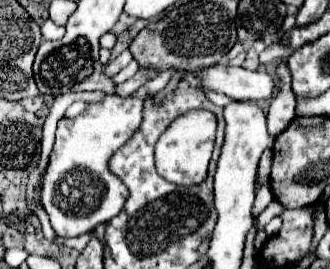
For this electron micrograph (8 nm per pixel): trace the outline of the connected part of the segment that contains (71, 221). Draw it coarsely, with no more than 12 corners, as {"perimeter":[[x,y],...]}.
{"perimeter":[[107,94],[59,120],[41,184],[57,236],[123,210],[109,160],[145,100]]}

